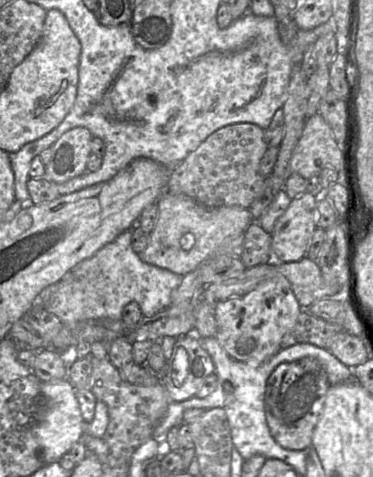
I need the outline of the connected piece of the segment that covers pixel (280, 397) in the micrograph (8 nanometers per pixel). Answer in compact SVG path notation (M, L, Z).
M314 358L284 362L273 370L266 382L264 411L270 433L280 446L289 450L307 449L324 409L329 387L325 369Z

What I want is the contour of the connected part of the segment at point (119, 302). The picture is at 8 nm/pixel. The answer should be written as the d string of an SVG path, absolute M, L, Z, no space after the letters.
M132 228L125 230L119 234L112 242L106 244L99 249L93 256L86 258L70 269L57 283L46 287L39 295L38 303L41 304L47 311L56 315L63 324L73 324L89 319L110 319L110 320L121 320L122 311L124 307L135 301L139 304L141 312L144 316L152 316L157 312L169 307L171 305L172 292L181 284L182 277L179 274L171 272L167 269L160 268L158 266L151 265L144 262L141 257L132 248Z

